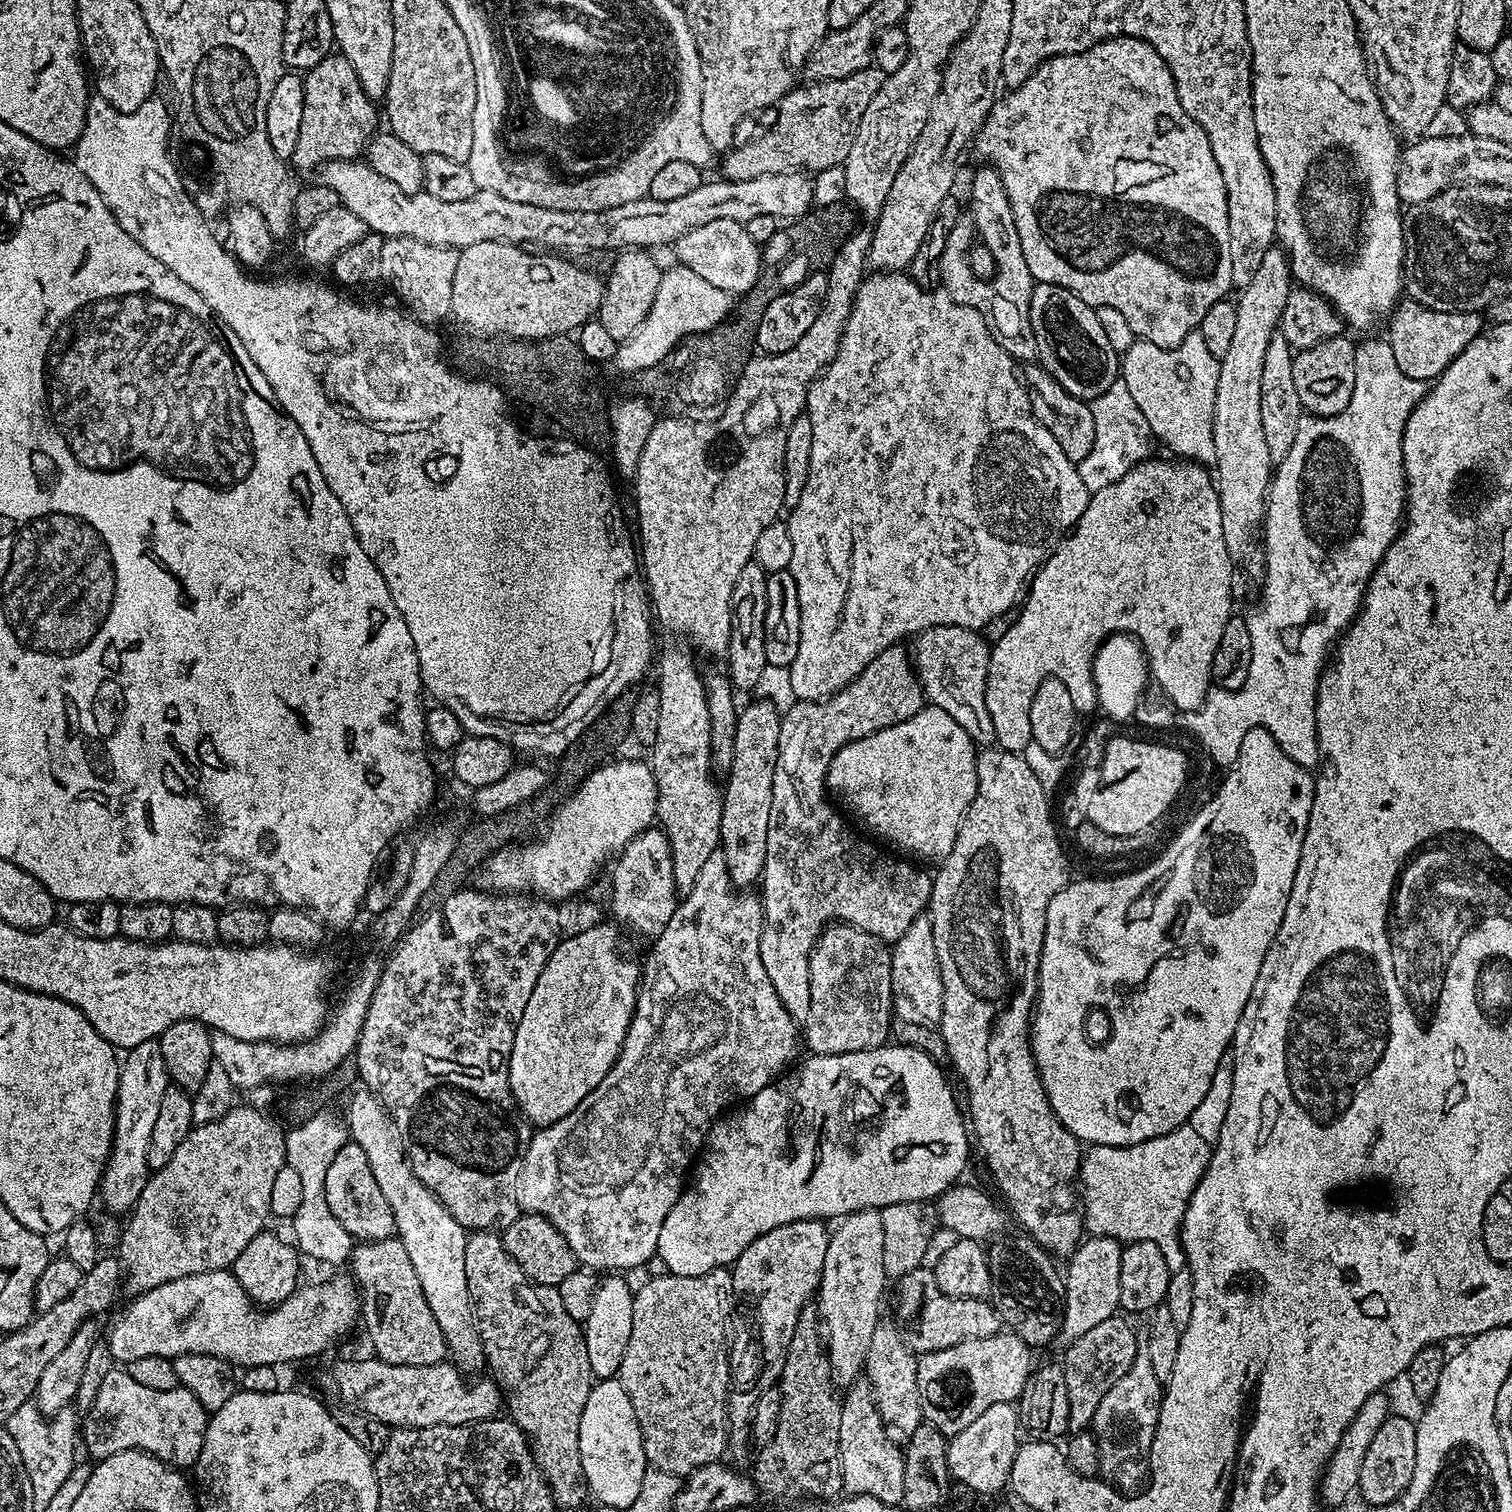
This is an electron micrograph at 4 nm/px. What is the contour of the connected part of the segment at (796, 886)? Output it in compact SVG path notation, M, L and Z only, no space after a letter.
M898 647L884 648L878 658L874 658L860 674L823 702L796 700L783 713L780 721L778 758L774 766L774 786L770 798L770 826L766 830L766 858L764 871L758 881L760 904L764 908L760 954L762 966L766 968L766 978L770 978L770 986L774 986L774 994L782 998L782 1006L786 1006L797 1022L808 1019L808 963L816 939L829 924L855 924L858 930L866 930L879 940L894 942L902 938L910 922L914 922L914 918L927 909L932 896L933 877L929 873L927 876L919 872L914 865L907 864L912 863L907 859L904 861L891 856L896 855L891 851L879 852L871 839L868 841L855 836L843 820L845 817L832 809L833 801L826 795L828 766L839 748L886 726L906 722L906 718L914 718L914 714L925 707L924 692L916 679L916 669L909 653Z

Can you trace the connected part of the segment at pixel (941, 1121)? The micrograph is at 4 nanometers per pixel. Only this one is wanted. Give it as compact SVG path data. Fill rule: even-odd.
M885 1042L880 1047L871 1050L858 1050L837 1056L812 1054L807 1058L809 1060L802 1061L803 1059L801 1059L783 1078L777 1078L762 1090L758 1090L758 1094L754 1094L752 1099L739 1110L732 1110L721 1115L708 1129L703 1149L698 1156L698 1163L694 1168L694 1175L691 1177L691 1180L693 1179L692 1185L690 1185L690 1180L687 1187L681 1191L678 1202L674 1202L674 1206L670 1206L670 1214L666 1214L666 1222L662 1222L662 1230L658 1234L656 1256L668 1267L665 1269L671 1275L697 1276L698 1274L706 1274L714 1268L728 1268L735 1264L742 1254L742 1250L746 1250L746 1246L750 1246L750 1242L754 1242L754 1238L758 1238L778 1226L786 1226L790 1222L798 1222L799 1220L828 1222L831 1221L831 1216L843 1218L852 1212L863 1212L866 1208L882 1210L886 1206L894 1206L895 1204L924 1202L920 1200L933 1201L963 1177L960 1175L963 1174L964 1167L968 1164L970 1128L966 1123L961 1101L959 1104L955 1094L952 1093L952 1084L948 1081L947 1074L944 1073L945 1069L933 1062L926 1054L922 1054L922 1050Z

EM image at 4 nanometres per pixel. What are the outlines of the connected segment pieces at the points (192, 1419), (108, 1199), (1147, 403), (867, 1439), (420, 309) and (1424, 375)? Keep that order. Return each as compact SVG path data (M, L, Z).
M114 1370L106 1374L94 1404L82 1420L82 1448L99 1462L119 1452L136 1450L149 1452L169 1468L191 1469L202 1454L206 1426L210 1413L190 1394L190 1390L149 1390L134 1382L127 1370Z
M147 1040L123 1053L118 1074L118 1090L116 1091L116 1121L112 1134L112 1148L109 1150L108 1160L104 1163L104 1173L100 1176L98 1189L99 1203L104 1203L104 1208L108 1212L131 1213L132 1207L138 1202L138 1198L146 1186L150 1175L148 1166L150 1133L154 1130L155 1120L158 1119L162 1094L169 1087L166 1062L162 1062L162 1050L156 1040Z
M1199 330L1191 332L1177 348L1159 348L1150 342L1137 338L1128 352L1122 356L1122 379L1130 390L1135 404L1142 410L1143 417L1150 424L1150 430L1157 441L1160 440L1177 457L1188 462L1205 466L1215 465L1214 450L1214 398L1216 397L1216 379L1220 373L1220 361L1210 354L1206 342L1202 342Z
M857 1378L853 1384L847 1385L845 1392L848 1393L843 1393L840 1402L842 1406L842 1426L838 1429L838 1454L842 1466L844 1492L850 1496L869 1496L870 1498L878 1498L878 1502L903 1505L904 1487L902 1481L906 1479L904 1454L901 1445L895 1444L897 1441L890 1435L889 1429L885 1428L884 1420L878 1414L872 1385L868 1383L867 1379Z
M390 236L382 242L381 274L379 279L385 281L396 291L396 296L421 323L428 326L438 324L438 320L449 319L452 310L452 291L454 290L454 270L458 267L459 251L446 246L434 246L426 242L418 242L418 238Z
M1404 298L1397 303L1387 317L1386 339L1390 350L1394 350L1394 362L1406 378L1435 381L1444 373L1446 366L1454 360L1482 331L1480 312L1439 312L1430 310L1418 302Z

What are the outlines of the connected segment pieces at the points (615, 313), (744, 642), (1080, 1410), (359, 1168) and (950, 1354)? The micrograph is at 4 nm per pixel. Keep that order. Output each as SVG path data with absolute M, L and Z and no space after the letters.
M624 250L615 257L608 276L604 280L604 297L600 303L598 319L606 331L618 342L627 341L641 331L644 320L654 305L655 292L658 290L662 268L648 250Z
M751 560L744 564L738 574L738 582L734 582L732 595L732 625L728 642L728 668L726 675L732 682L733 689L755 689L762 670L768 664L764 650L764 619L766 618L766 582L768 573Z
M1117 1314L1106 1318L1106 1322L1098 1322L1098 1326L1086 1330L1086 1334L1082 1334L1080 1338L1063 1349L1062 1363L1066 1378L1066 1398L1070 1402L1068 1427L1073 1433L1085 1431L1091 1425L1094 1410L1098 1408L1102 1394L1106 1394L1106 1390L1110 1390L1110 1386L1114 1386L1114 1382L1118 1378L1122 1378L1122 1374L1126 1374L1126 1370L1130 1370L1130 1366L1134 1362L1138 1351L1138 1336L1136 1340L1135 1330L1123 1318L1125 1319L1123 1315Z
M349 1142L334 1154L334 1162L330 1162L326 1170L326 1206L330 1206L330 1214L342 1222L353 1241L393 1239L396 1231L394 1214L390 1214L390 1205L370 1171L370 1161L366 1159L362 1146Z
M1001 1330L990 1338L974 1338L966 1342L958 1342L958 1346L946 1346L946 1350L934 1350L923 1353L917 1359L918 1366L918 1398L922 1402L924 1420L933 1424L943 1436L954 1437L970 1422L974 1422L995 1404L1012 1404L1019 1401L1028 1377L1034 1371L1032 1364L1033 1349L1022 1338L1008 1330Z

